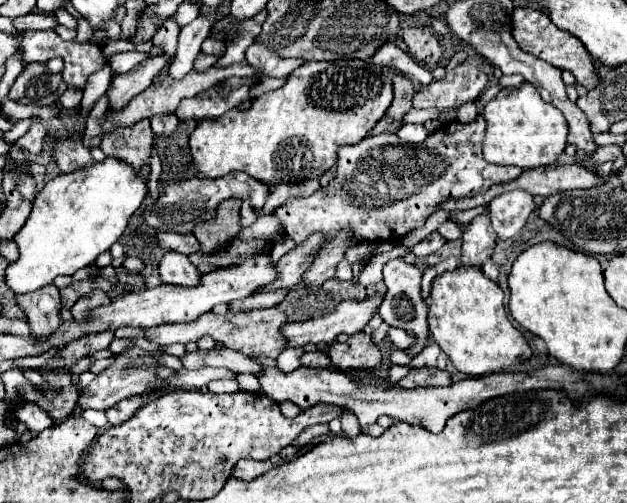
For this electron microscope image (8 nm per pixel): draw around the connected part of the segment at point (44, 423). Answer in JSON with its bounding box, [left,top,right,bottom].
[16,401,52,435]

